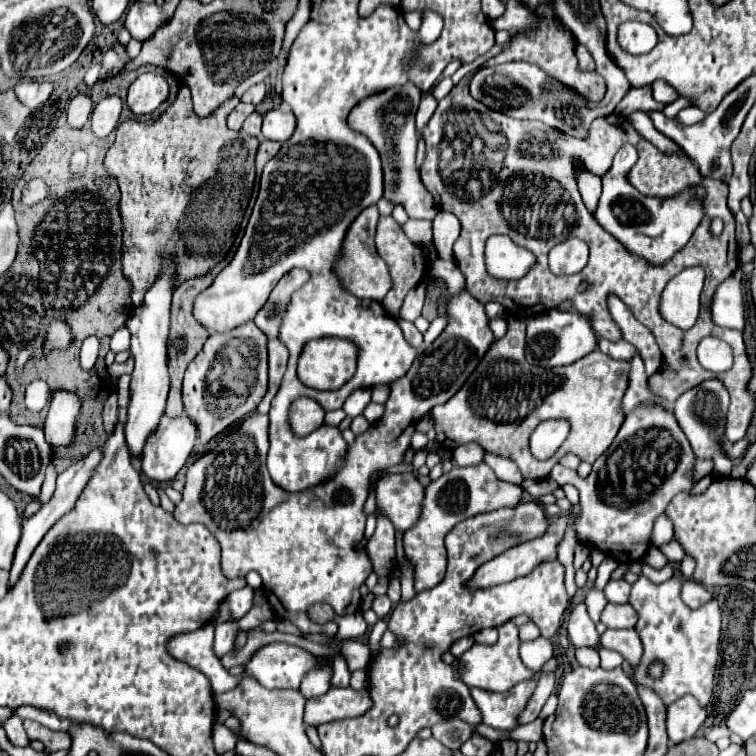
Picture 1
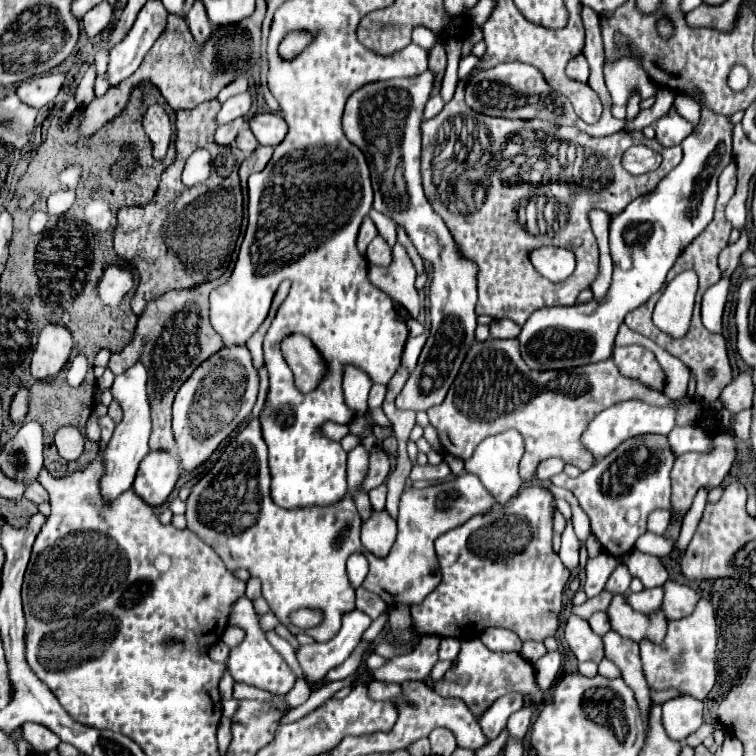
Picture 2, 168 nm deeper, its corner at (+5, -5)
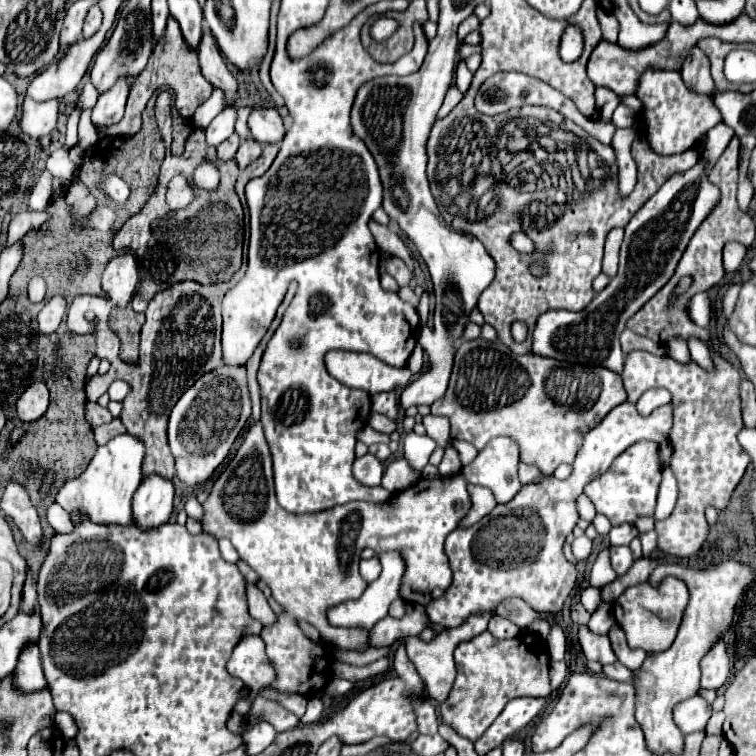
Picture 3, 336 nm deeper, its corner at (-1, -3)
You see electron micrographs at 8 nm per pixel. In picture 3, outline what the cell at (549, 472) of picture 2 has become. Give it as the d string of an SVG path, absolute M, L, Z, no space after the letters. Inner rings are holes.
M520 464L520 470L518 470L518 474L520 474L520 482L522 482L522 484L534 482L534 480L538 480L538 478L542 476L542 472L540 472L538 468L534 468L534 466L528 466L528 464Z

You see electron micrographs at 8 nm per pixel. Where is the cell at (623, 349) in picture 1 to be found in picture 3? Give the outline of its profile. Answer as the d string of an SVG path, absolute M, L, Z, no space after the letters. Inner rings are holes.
M632 350L626 356L622 370L628 402L632 404L650 388L666 388L672 392L674 426L670 430L670 442L674 444L674 456L670 460L670 468L678 480L678 504L666 520L656 522L656 534L658 548L678 558L692 556L702 548L708 536L704 510L708 506L714 506L718 510L726 508L732 490L740 482L746 468L752 464L750 456L736 440L738 430L744 426L738 398L738 384L742 376L722 356L712 356L716 370L706 372L696 362L680 364L670 356Z

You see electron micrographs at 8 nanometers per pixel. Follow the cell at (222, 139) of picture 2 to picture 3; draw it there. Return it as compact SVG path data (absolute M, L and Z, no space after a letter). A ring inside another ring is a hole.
M234 132L226 142L222 142L222 144L216 148L216 150L218 150L218 158L220 158L220 160L234 158L234 154L236 154L238 146L240 146L240 136Z

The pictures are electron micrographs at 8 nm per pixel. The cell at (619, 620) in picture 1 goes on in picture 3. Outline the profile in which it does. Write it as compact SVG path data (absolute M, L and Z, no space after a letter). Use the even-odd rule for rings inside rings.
M664 578L658 588L652 588L648 582L628 588L612 606L614 618L618 626L622 626L628 646L642 648L646 652L662 652L666 650L678 632L682 622L682 614L688 602L688 588L678 578Z

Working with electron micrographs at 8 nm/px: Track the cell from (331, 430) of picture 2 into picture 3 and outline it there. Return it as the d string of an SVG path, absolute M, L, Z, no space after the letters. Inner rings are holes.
M364 426L362 430L358 430L356 440L364 442L364 444L368 444L368 446L370 446L370 444L376 444L376 442L388 444L388 442L390 442L390 436L388 436L388 434L382 434L382 432L376 432L376 430L372 430L370 426Z

